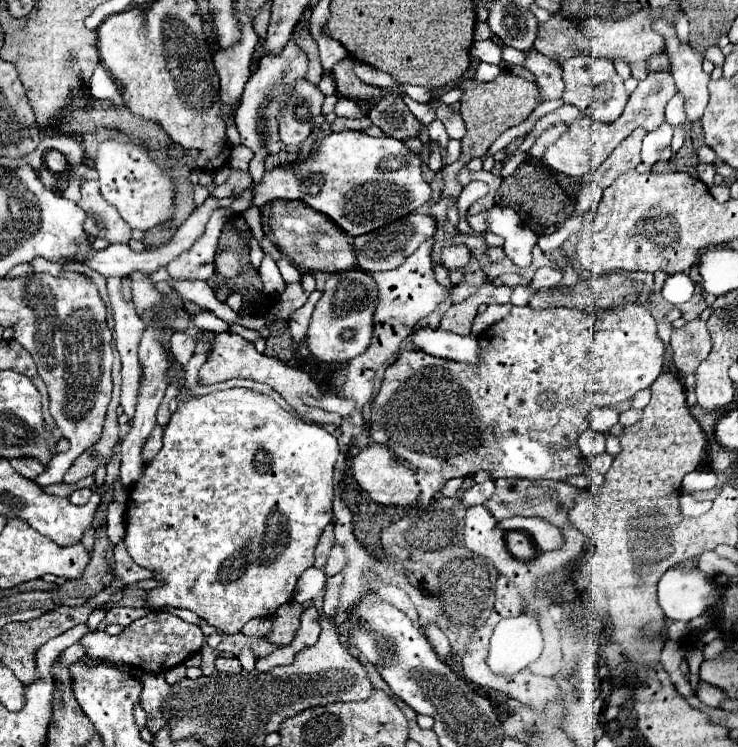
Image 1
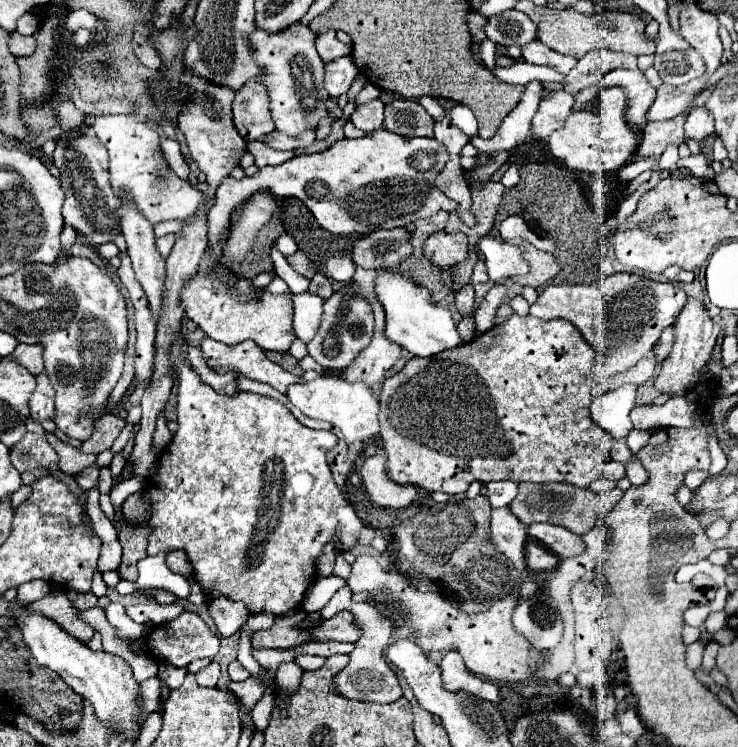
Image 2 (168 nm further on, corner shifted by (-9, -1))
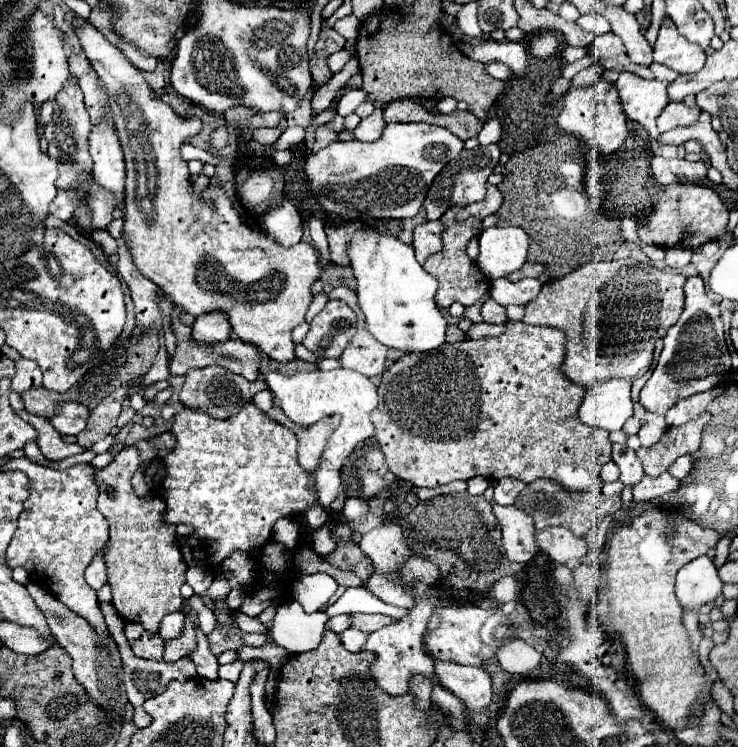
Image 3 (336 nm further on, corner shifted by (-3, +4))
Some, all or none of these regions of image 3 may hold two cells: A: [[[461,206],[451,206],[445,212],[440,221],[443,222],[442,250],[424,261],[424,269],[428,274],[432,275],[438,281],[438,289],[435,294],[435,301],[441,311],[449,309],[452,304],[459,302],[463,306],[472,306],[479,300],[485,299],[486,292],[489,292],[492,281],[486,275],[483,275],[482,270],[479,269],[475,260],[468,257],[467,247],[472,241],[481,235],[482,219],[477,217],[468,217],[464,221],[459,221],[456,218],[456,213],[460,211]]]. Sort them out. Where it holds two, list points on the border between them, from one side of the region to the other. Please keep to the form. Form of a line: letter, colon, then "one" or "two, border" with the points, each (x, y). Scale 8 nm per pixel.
A: one

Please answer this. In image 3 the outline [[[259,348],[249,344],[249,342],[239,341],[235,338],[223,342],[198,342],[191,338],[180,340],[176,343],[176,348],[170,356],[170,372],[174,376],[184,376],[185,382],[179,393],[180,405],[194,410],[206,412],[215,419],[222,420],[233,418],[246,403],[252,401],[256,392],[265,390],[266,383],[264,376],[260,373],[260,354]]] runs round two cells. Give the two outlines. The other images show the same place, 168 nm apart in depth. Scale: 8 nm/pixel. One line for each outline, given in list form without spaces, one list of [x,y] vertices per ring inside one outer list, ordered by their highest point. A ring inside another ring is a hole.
[[[191,338],[180,340],[176,343],[176,348],[170,356],[170,372],[174,376],[184,376],[193,368],[206,368],[208,366],[221,366],[225,370],[230,370],[234,374],[239,374],[248,382],[257,382],[264,379],[260,373],[260,354],[259,348],[249,344],[249,342],[239,341],[235,338],[223,342],[198,342]]]
[[[216,365],[206,368],[193,368],[193,370],[188,371],[185,378],[184,386],[179,393],[180,405],[206,412],[206,414],[218,420],[233,418],[234,415],[239,414],[241,408],[252,401],[254,394],[265,390],[266,387],[264,379],[257,382],[248,382],[246,378],[239,376],[239,374],[234,374],[234,372]]]

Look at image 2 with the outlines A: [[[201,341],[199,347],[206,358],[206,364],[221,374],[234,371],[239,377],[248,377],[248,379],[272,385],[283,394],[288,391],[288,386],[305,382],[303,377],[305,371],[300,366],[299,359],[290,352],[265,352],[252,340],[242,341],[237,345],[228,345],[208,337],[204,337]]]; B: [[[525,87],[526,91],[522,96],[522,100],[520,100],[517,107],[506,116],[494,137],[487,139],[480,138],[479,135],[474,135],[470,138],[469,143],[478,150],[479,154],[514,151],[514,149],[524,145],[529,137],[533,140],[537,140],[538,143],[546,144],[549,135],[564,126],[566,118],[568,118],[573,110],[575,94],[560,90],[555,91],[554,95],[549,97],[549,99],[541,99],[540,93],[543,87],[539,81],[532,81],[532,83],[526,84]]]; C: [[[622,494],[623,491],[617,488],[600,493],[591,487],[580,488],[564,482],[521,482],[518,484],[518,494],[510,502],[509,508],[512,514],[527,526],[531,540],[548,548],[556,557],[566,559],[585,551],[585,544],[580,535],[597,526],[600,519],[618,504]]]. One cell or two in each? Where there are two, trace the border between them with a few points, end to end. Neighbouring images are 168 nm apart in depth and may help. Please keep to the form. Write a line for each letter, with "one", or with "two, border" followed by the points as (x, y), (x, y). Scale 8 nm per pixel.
A: two, border (267, 352), (266, 355), (277, 364), (302, 376)
B: two, border (541, 99), (530, 121), (530, 136)
C: two, border (527, 526), (535, 521), (550, 522), (565, 526), (579, 535)

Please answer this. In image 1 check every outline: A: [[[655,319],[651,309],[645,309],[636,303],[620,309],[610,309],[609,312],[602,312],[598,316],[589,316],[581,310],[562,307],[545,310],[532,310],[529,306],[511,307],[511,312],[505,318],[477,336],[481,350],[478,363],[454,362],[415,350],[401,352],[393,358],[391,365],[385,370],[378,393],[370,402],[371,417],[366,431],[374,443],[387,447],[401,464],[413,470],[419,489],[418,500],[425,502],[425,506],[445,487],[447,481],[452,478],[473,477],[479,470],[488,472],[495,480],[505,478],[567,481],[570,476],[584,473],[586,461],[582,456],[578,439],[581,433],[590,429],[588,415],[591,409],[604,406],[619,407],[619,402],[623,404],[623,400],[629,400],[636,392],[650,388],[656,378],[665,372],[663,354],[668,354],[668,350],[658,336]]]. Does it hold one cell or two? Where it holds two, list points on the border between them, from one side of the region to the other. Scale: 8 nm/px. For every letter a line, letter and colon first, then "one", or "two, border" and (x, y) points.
A: one

